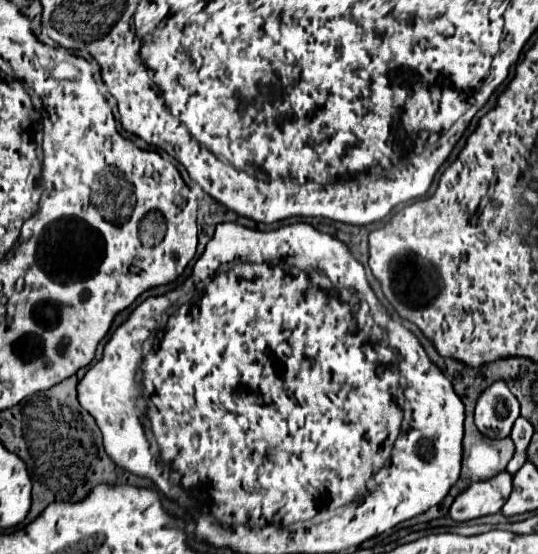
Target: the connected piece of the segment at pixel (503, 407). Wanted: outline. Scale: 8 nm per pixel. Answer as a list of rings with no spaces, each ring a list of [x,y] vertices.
[[[495,382],[475,406],[475,426],[487,438],[507,438],[513,422],[519,418],[519,402],[507,384]]]

